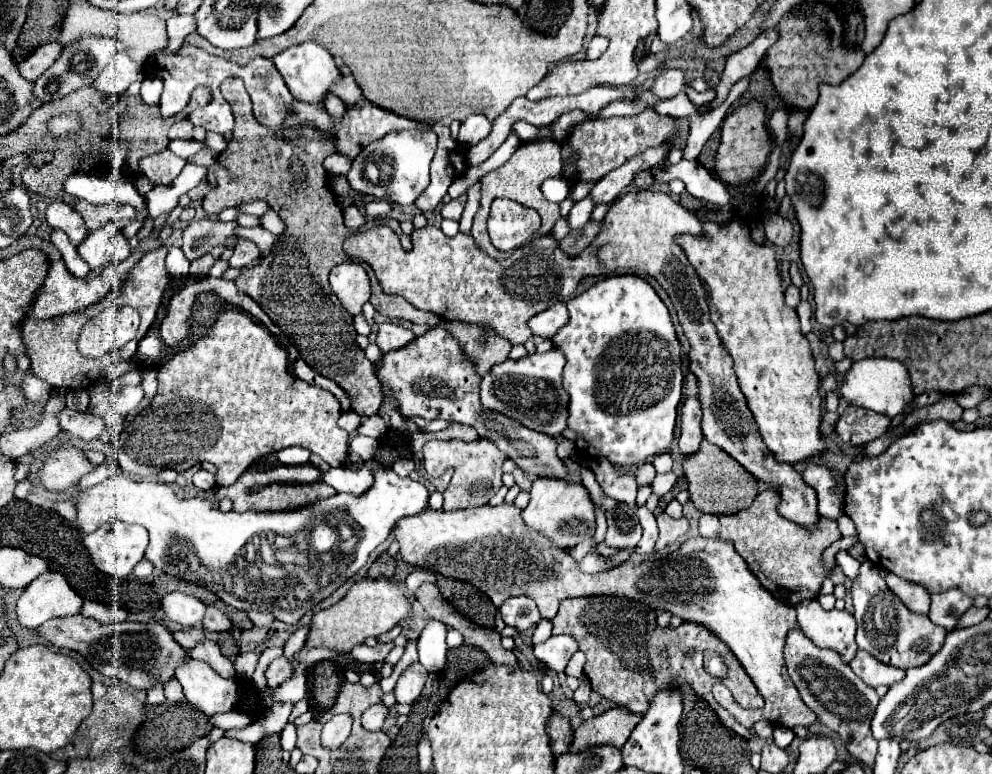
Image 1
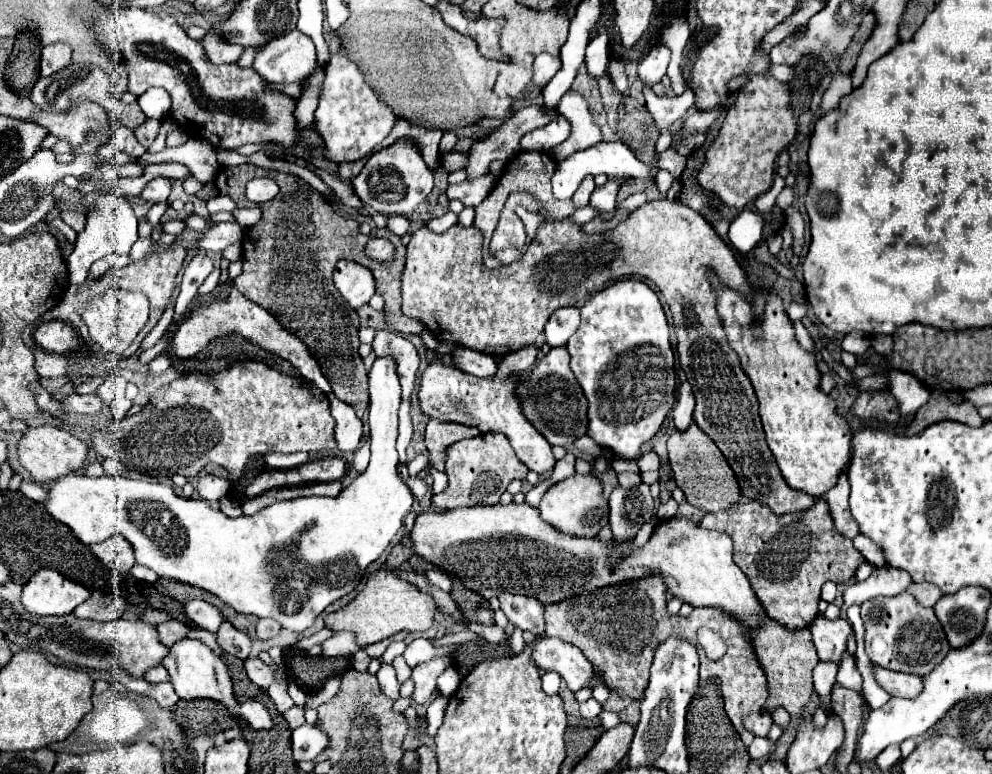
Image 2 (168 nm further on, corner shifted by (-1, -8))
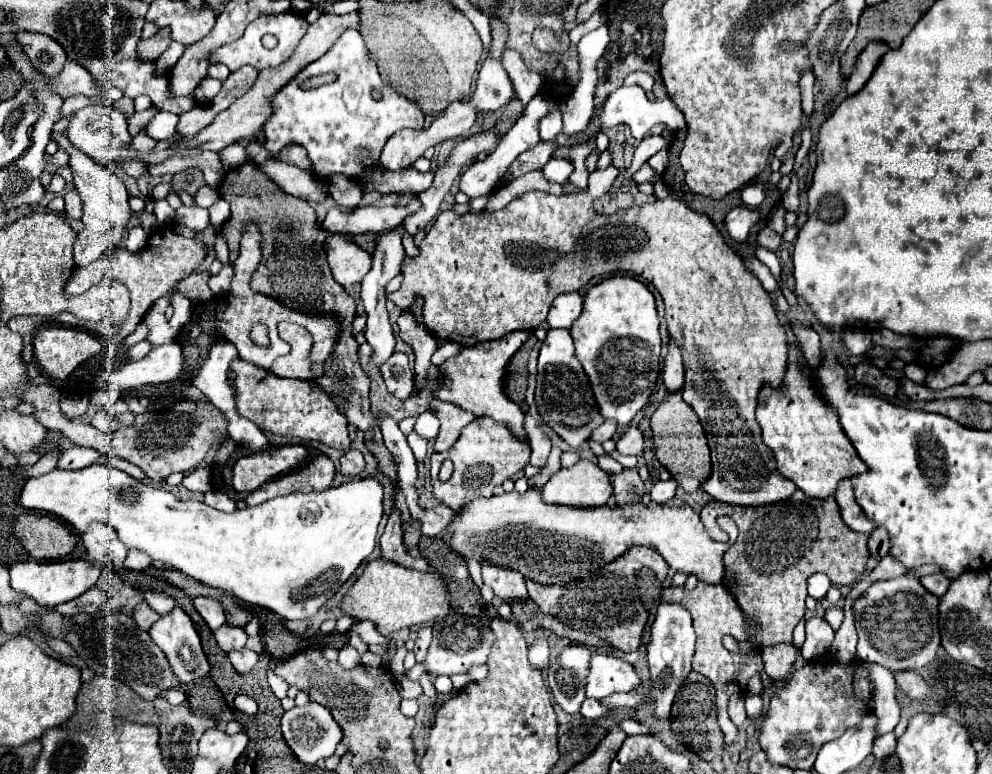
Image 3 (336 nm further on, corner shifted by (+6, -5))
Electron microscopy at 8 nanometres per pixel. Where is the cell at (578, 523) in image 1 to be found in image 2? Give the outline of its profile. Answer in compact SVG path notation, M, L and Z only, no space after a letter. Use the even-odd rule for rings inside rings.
M575 472L573 476L551 486L541 500L539 510L545 522L573 536L595 536L609 522L609 504L603 498L603 484L601 484L601 478L595 476L593 472L585 476Z

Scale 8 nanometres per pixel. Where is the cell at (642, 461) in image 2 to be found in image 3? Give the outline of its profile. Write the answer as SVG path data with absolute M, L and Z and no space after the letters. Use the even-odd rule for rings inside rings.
M628 427L626 433L618 439L616 449L622 455L642 455L644 453L644 435L636 427Z

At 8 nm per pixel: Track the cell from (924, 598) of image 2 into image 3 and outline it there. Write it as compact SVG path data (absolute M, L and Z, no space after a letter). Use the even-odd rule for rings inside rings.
M934 573L934 575L928 575L928 577L920 577L920 583L928 593L932 593L934 597L940 597L942 593L946 593L946 589L950 585L950 579Z

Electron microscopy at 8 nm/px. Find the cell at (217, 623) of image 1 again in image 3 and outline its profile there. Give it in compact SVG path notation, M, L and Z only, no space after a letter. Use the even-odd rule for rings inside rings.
M222 625L214 631L214 637L220 645L222 651L230 653L230 651L240 651L244 649L246 641L248 641L248 635L244 633L244 629L240 627L232 627L232 625Z

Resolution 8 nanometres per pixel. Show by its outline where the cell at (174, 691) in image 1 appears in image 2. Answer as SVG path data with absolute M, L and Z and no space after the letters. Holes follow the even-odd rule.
M155 666L153 670L145 672L145 680L151 684L161 684L161 682L169 682L169 674L163 666Z

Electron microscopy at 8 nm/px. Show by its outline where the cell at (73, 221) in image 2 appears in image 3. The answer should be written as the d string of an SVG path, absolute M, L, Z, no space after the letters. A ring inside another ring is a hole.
M72 189L64 195L64 203L66 203L66 217L70 219L80 219L82 215L82 201L78 199L78 191Z

